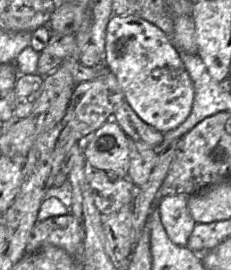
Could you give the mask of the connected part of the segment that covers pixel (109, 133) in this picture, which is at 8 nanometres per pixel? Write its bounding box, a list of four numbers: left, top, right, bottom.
[83,120,129,178]

